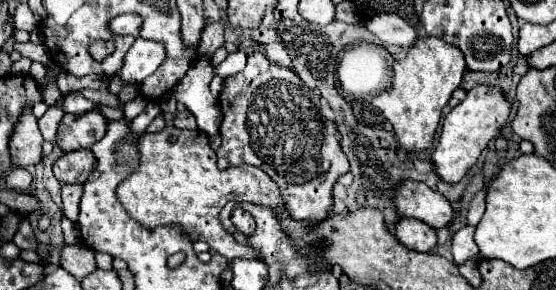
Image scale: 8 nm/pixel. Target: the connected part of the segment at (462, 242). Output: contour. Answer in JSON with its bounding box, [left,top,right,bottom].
[451,225,479,265]

